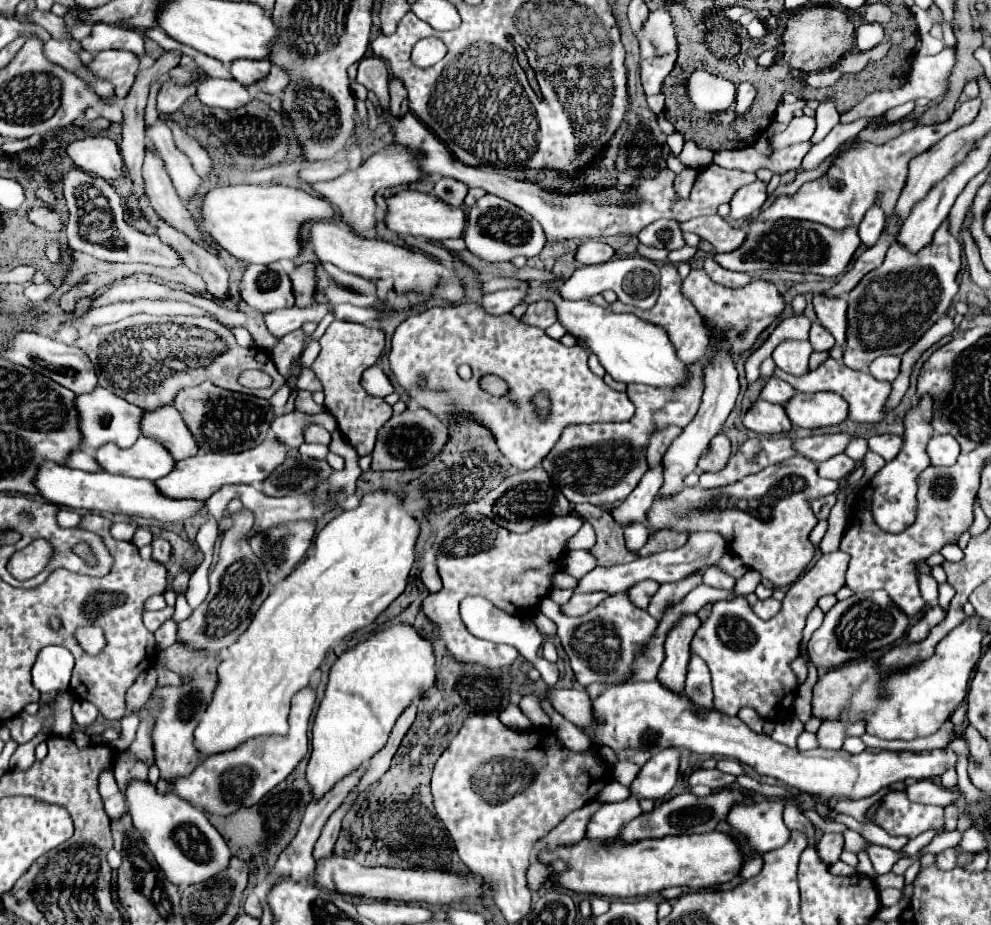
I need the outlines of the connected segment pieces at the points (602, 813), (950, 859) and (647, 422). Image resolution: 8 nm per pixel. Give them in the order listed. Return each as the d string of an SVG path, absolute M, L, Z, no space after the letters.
M635 797L603 805L591 817L587 825L587 837L595 837L595 839L617 837L619 829L623 829L623 823L639 817L639 813L643 813L643 809Z
M945 849L943 853L937 855L937 863L935 865L939 869L953 869L953 867L957 867L957 857L959 857L957 849Z
M703 357L701 361L687 367L689 377L687 377L685 387L679 385L675 389L655 389L655 387L649 387L649 385L633 385L633 383L627 385L627 395L637 407L631 421L625 421L625 423L595 423L595 425L567 425L567 429L563 429L555 447L543 459L543 469L549 473L553 485L557 485L563 491L563 495L575 505L577 503L603 505L603 503L623 501L637 487L637 483L641 481L641 477L649 469L649 465L647 465L647 441L651 439L651 433L655 433L659 429L665 429L667 425L685 427L685 425L689 425L691 417L695 417L695 413L699 409L701 395L703 395L703 361L707 361L707 357Z

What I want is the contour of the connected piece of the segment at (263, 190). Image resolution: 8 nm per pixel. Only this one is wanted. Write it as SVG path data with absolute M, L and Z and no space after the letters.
M233 185L215 187L203 195L199 221L207 227L207 235L229 255L247 263L273 263L279 259L295 259L299 255L299 227L307 221L327 221L335 215L333 207L317 195L283 185Z

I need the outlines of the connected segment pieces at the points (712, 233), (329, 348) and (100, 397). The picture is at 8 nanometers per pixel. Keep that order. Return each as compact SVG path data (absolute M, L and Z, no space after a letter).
M719 215L697 217L691 221L679 223L679 227L681 227L681 231L691 231L691 233L697 233L701 239L707 239L715 247L717 253L735 251L747 239L747 233L743 229L733 229Z
M336 319L326 329L319 339L319 343L321 353L313 361L311 369L323 385L325 407L337 419L337 425L339 425L341 433L355 447L357 455L359 457L369 455L373 451L373 445L375 445L377 431L393 415L391 405L387 405L383 399L373 397L365 389L361 389L363 371L369 369L371 365L375 365L379 361L381 353L383 353L383 347L385 347L383 331Z
M95 387L91 393L83 393L75 397L75 409L79 413L79 431L83 437L81 449L87 453L93 453L93 449L105 445L105 443L117 443L119 447L131 447L133 441L141 435L139 421L143 409L123 401L121 397L115 397L111 391L103 387Z

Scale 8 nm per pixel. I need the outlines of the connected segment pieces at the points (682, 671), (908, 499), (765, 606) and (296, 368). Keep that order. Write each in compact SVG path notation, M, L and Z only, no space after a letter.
M683 615L683 619L675 623L675 629L667 633L665 661L659 669L657 679L675 693L683 693L683 687L685 687L687 663L691 655L689 643L693 633L695 633L695 615Z
M923 397L921 401L917 401L913 405L913 409L907 413L905 417L905 443L903 449L899 451L899 455L889 461L881 471L875 473L875 477L871 479L871 487L873 487L873 495L871 495L871 513L875 517L875 523L883 529L883 531L891 531L891 533L901 533L903 529L911 527L917 513L915 513L915 505L917 505L917 475L929 467L929 457L925 453L927 441L933 435L931 429L931 405L933 401L929 397Z
M751 593L751 595L747 595L747 601L749 601L751 609L753 609L761 619L771 619L771 617L777 615L779 609L781 609L781 603L779 603L777 599L773 599L773 597L761 601L761 599L757 599L755 593Z
M301 329L289 333L283 337L283 341L279 341L273 349L271 349L271 357L273 363L277 365L279 373L283 377L287 377L287 383L291 387L291 391L299 391L297 389L297 379L301 377L303 371L303 363L301 363L301 355L305 349L305 333Z

